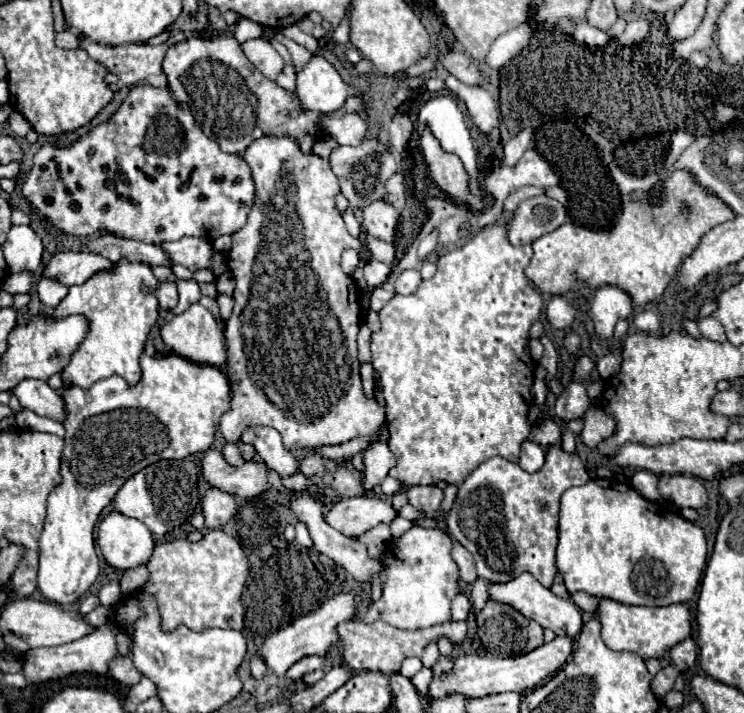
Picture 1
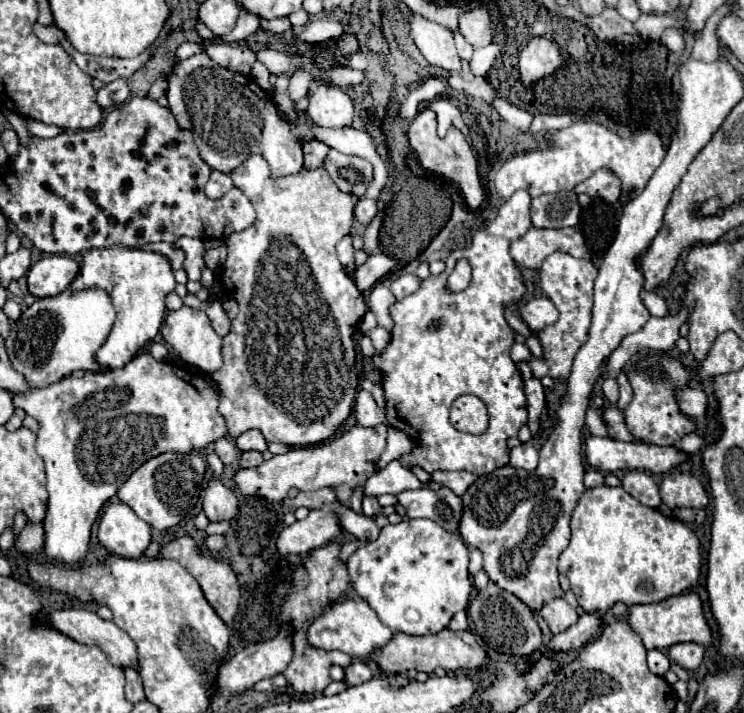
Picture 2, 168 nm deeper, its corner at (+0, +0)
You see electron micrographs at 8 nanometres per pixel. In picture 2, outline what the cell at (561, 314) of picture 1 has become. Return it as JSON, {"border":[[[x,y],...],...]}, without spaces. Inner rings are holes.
{"border":[[[536,297],[526,303],[520,303],[518,313],[520,313],[522,321],[528,325],[528,329],[534,333],[552,325],[558,319],[558,311],[548,297]]]}

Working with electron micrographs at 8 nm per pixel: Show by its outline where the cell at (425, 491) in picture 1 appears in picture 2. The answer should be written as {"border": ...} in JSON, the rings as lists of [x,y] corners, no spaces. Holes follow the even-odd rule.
{"border":[[[446,487],[440,491],[418,489],[418,491],[402,491],[396,497],[400,505],[406,509],[408,517],[432,519],[450,533],[458,531],[462,501],[454,491]]]}

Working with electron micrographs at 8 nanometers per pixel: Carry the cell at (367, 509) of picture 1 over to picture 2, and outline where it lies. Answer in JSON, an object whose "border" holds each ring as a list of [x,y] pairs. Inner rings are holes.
{"border":[[[310,511],[304,521],[296,521],[280,531],[276,549],[280,555],[302,555],[316,547],[322,547],[334,539],[340,539],[342,527],[334,513]]]}

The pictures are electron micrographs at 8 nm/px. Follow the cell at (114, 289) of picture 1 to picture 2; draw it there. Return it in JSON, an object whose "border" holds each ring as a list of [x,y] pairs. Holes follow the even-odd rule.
{"border":[[[106,247],[106,249],[92,249],[82,257],[80,271],[70,285],[74,291],[100,287],[110,293],[114,307],[116,307],[116,321],[112,333],[108,335],[106,343],[98,349],[96,359],[104,369],[120,369],[124,367],[136,351],[152,341],[164,321],[164,297],[174,291],[176,281],[170,267],[170,261],[154,251],[130,249],[130,247]]]}

